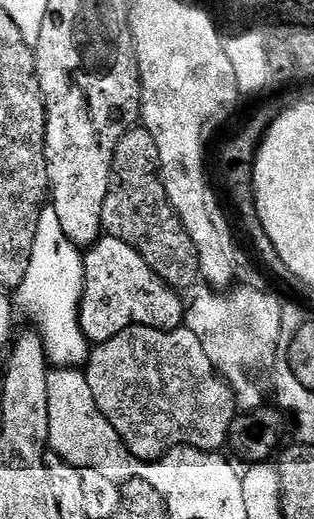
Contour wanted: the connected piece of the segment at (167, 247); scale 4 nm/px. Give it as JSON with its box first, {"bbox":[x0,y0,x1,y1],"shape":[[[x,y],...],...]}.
{"bbox":[101,127,199,291],"shape":[[[145,127],[130,129],[113,153],[114,182],[104,199],[101,212],[103,232],[128,243],[142,254],[148,267],[171,288],[183,291],[199,280],[197,253],[192,239],[170,205],[160,180],[156,139]]]}

